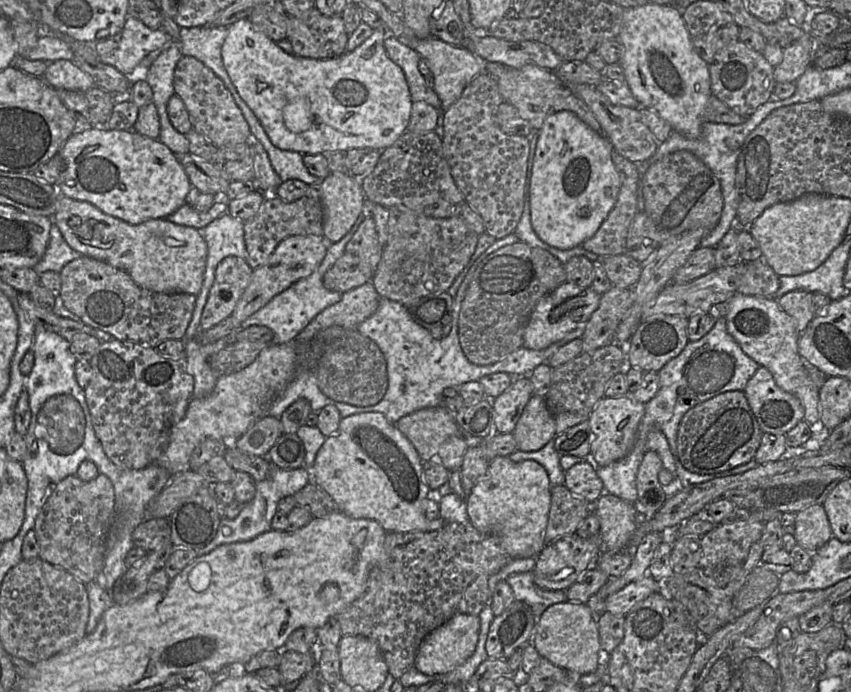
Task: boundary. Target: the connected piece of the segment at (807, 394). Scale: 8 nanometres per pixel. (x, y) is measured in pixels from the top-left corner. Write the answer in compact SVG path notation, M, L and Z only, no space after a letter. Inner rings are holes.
M734 294L721 305L725 315L727 331L742 350L760 366L766 367L777 385L796 396L804 408L804 421L813 426L820 419L820 389L809 377L803 358L799 353L800 333L795 320L780 308L774 298Z

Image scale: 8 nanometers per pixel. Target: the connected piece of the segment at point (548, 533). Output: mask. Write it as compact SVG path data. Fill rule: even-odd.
M565 485L551 487L551 505L545 531L545 544L576 533L579 525L597 509L597 501L588 502L573 495Z

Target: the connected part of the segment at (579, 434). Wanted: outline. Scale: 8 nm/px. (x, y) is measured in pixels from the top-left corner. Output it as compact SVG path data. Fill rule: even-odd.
M588 420L568 428L554 438L554 446L560 456L585 459L590 454L591 429Z

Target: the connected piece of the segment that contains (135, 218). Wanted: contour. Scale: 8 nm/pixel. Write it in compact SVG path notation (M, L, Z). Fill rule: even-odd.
M90 127L82 131L77 131L67 139L59 150L58 154L64 159L66 164L64 172L56 182L56 187L59 194L74 200L87 201L105 214L119 218L132 225L141 224L145 221L153 219L166 219L170 214L174 213L184 204L186 204L186 196L192 187L189 178L184 168L180 164L177 156L164 143L162 143L159 139L152 139L150 137L141 135L134 130L109 130L106 128Z

